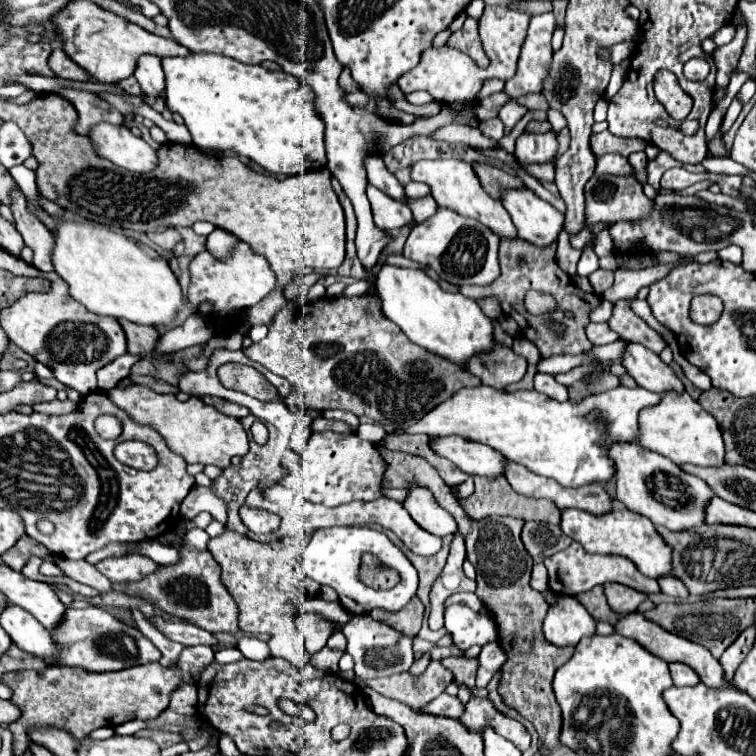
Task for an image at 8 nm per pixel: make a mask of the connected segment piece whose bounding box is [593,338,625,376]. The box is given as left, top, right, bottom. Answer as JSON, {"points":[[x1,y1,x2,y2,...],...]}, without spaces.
{"points":[[619,338,617,342,607,344,607,346,595,346,593,356,599,358,597,362,611,362,611,364,615,362,615,374,621,376,621,374,625,374,625,368,621,368,621,364,619,364,619,358,621,358,623,350,625,350,625,340]]}

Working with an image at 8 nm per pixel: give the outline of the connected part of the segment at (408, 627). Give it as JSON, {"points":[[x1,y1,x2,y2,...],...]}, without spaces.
{"points":[[415,596,399,612,389,614,389,612,371,612,375,620,383,620,391,628,400,631,408,637,415,637,418,628,421,628,425,607]]}

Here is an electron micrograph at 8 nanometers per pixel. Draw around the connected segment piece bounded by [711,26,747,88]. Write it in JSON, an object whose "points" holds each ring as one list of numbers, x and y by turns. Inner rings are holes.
{"points":[[741,26,737,30,737,34,735,34,735,38,733,38,731,44,717,47,711,54,711,58,713,58,715,66,717,66,717,86,719,88,725,88,729,84,729,78,731,78,731,74,737,68,737,62,739,62,743,44,745,44,745,34,747,34,747,28]]}

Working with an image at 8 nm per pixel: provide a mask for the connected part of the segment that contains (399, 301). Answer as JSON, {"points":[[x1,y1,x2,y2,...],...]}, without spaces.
{"points":[[383,264,377,272,377,294,381,298,383,314,395,322,411,342,459,366,463,366,463,362,477,352,485,352,493,344,493,322,481,312,477,302,463,294,445,292,419,268]]}

